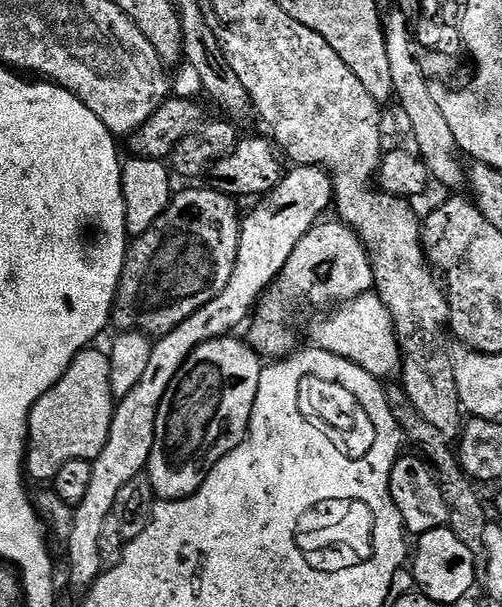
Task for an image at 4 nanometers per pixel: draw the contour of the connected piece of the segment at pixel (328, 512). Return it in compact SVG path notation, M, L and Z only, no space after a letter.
M342 495L337 505L319 507L307 505L307 527L299 535L291 535L295 541L295 553L303 557L303 565L319 577L331 577L331 573L351 573L351 569L364 569L371 553L375 521L369 505L356 496Z

